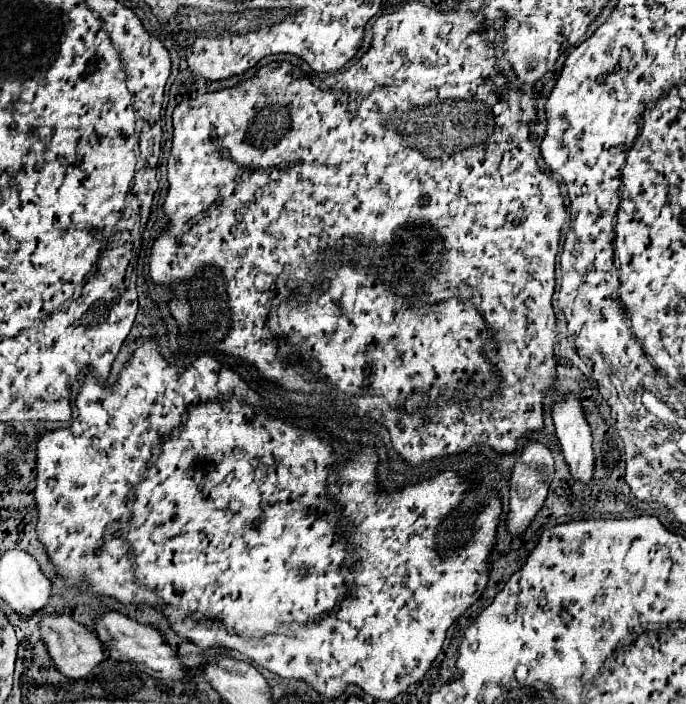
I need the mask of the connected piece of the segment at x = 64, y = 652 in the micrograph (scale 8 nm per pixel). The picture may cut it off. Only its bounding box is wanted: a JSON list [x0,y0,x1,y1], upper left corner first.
[38,615,104,679]

